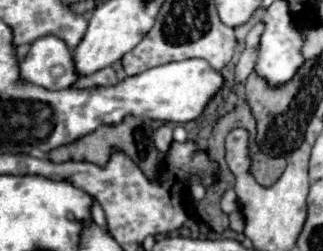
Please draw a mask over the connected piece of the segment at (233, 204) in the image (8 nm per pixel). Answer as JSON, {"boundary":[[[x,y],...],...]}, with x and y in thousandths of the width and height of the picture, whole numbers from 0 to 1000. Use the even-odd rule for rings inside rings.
{"boundary":[[[700,757],[700,765],[693,765],[687,805],[681,805],[681,829],[687,829],[700,853],[737,837],[737,789],[731,789],[731,765],[724,765],[724,757]]]}

